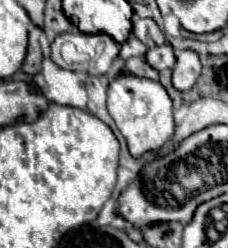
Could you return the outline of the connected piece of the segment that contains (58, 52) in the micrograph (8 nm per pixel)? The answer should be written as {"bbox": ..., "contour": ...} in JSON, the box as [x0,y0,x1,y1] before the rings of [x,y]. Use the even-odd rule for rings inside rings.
{"bbox":[51,31,119,76],"contour":[[[80,31],[62,33],[53,40],[51,44],[51,60],[59,66],[59,68],[65,68],[65,70],[81,70],[81,72],[87,72],[91,76],[101,76],[101,74],[107,74],[107,70],[111,68],[113,60],[119,56],[119,44],[107,36],[107,34],[84,34]],[[65,42],[71,42],[77,50],[77,54],[81,54],[81,60],[79,62],[67,62],[63,58],[63,44]]]}

